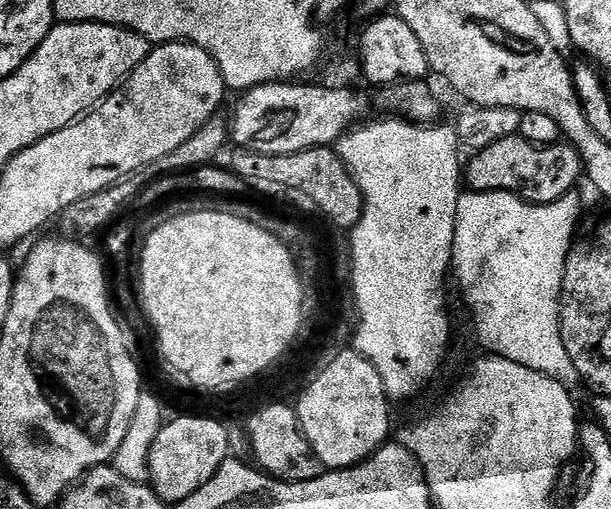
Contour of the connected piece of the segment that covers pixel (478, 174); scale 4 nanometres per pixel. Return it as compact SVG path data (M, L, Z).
M511 135L510 137L502 137L502 141L494 141L494 145L490 145L489 147L484 147L480 151L475 152L471 156L473 159L469 161L467 160L466 166L462 171L462 179L465 184L471 190L474 191L513 191L514 194L519 195L521 199L526 203L553 203L554 201L558 201L558 197L562 197L563 195L573 194L577 190L576 182L579 179L582 179L582 168L580 165L580 154L572 148L572 144L567 141L561 141L558 143L553 143L551 147L535 147L530 141L526 141L520 135Z

